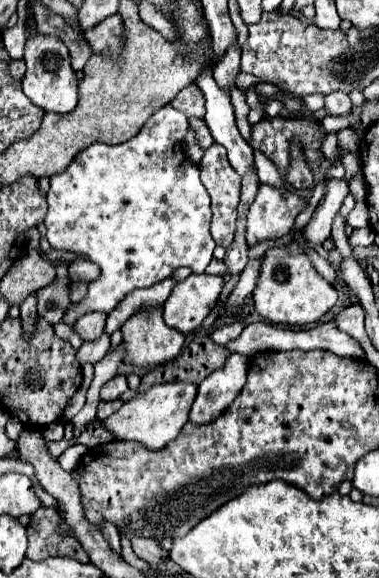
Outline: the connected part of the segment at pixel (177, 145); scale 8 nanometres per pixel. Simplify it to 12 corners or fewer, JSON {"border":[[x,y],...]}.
{"border":[[171,105],[51,177],[51,247],[101,267],[75,325],[213,259]]}

